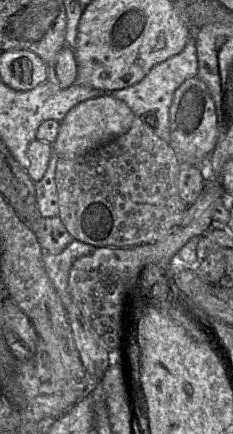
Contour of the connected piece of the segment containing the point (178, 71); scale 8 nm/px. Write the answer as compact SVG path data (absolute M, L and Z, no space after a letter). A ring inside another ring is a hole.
M196 23L191 28L191 39L185 48L179 54L172 56L154 66L150 72L137 84L111 93L115 97L124 102L136 116L147 117L153 116L154 129L156 134L169 143L170 140L170 107L173 101L174 93L177 88L187 79L198 75L198 57L196 49L196 35L202 26Z

